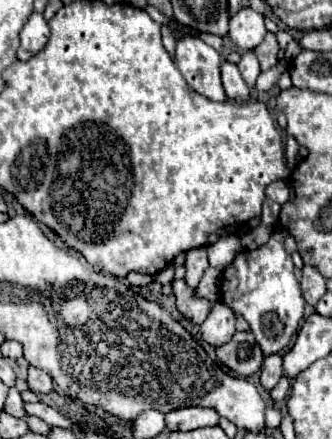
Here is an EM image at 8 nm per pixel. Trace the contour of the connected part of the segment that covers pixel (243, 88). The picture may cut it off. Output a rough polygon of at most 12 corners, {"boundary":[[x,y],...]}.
{"boundary":[[228,61],[222,65],[222,85],[228,99],[244,103],[250,87],[238,67]]}

